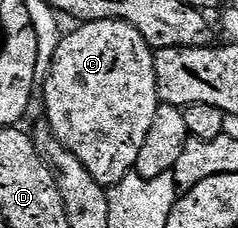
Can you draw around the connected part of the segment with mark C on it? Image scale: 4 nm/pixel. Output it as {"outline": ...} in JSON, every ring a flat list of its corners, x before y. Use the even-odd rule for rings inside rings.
{"outline":[[88,20,79,23,75,28,78,28,75,32,67,31,63,35,54,55,52,66,45,73,46,89,43,90,42,96,46,99,46,120,50,123,49,131,66,147,66,151,76,154,76,158,80,158,80,162,84,162,84,170,88,170,88,174,92,174,92,178,96,178,96,182,100,182,103,188,109,190,135,171,140,158,140,146,144,146,144,138,148,138,148,130,152,130,152,122,156,118,156,110,160,101,156,66,154,65,155,49,146,43,145,38,133,26,123,20]]}

